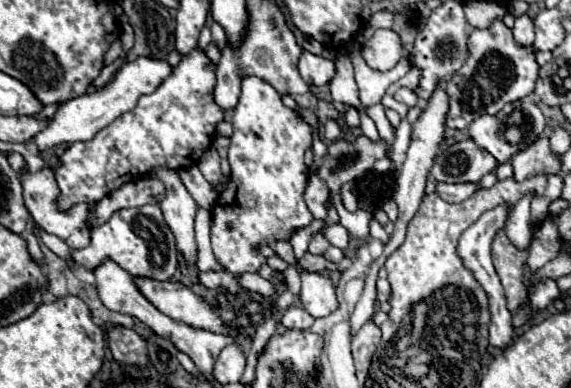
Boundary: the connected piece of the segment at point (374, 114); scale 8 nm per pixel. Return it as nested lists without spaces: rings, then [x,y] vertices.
[[[368,110],[368,116],[376,122],[376,128],[380,132],[380,136],[392,146],[394,144],[394,132],[392,132],[392,126],[388,122],[386,116],[380,116],[380,110]]]

